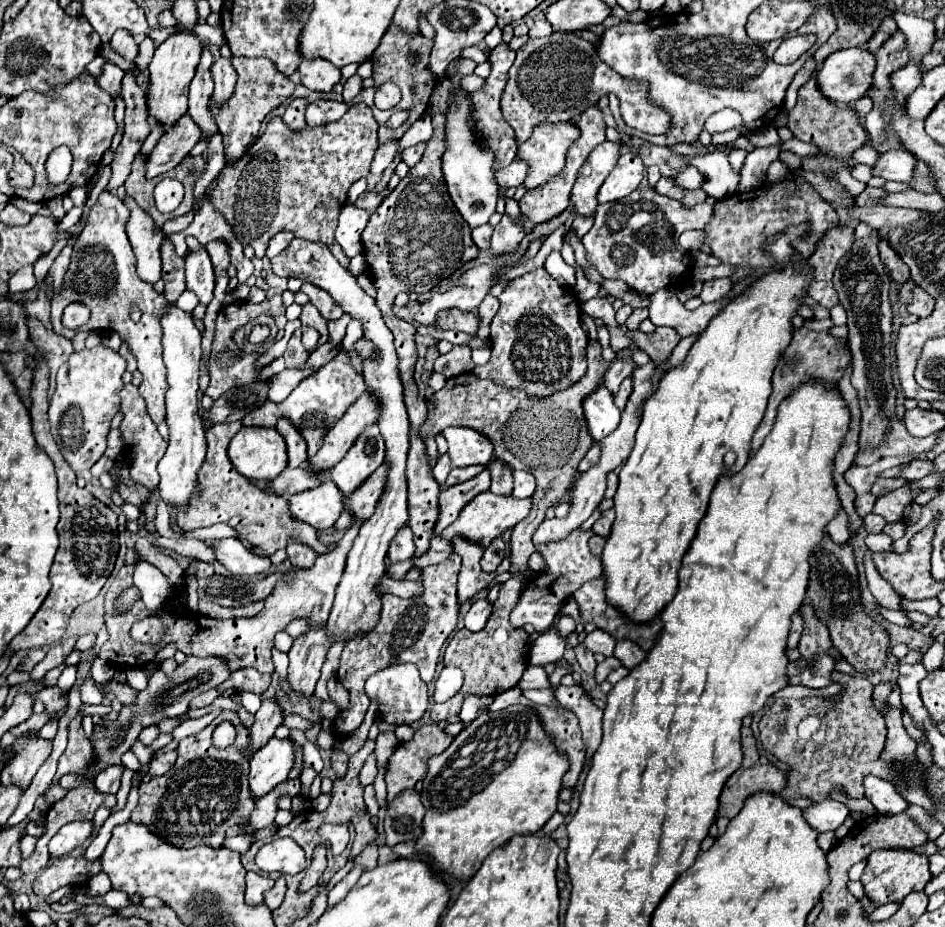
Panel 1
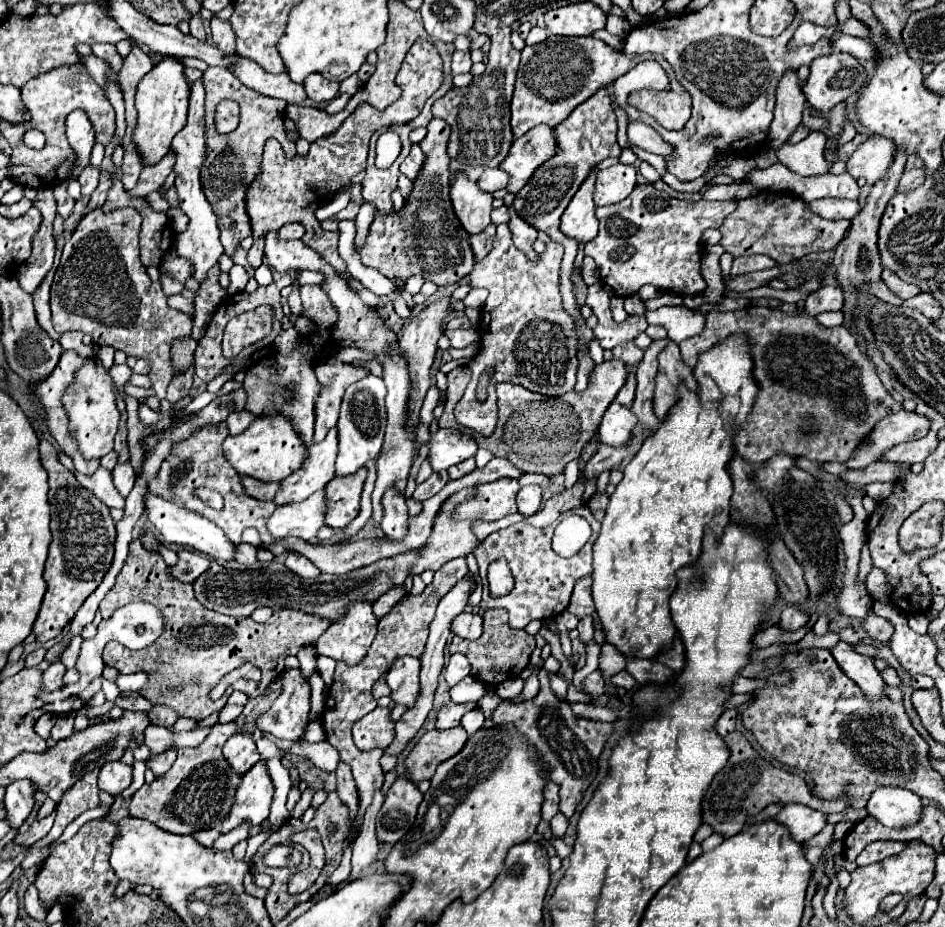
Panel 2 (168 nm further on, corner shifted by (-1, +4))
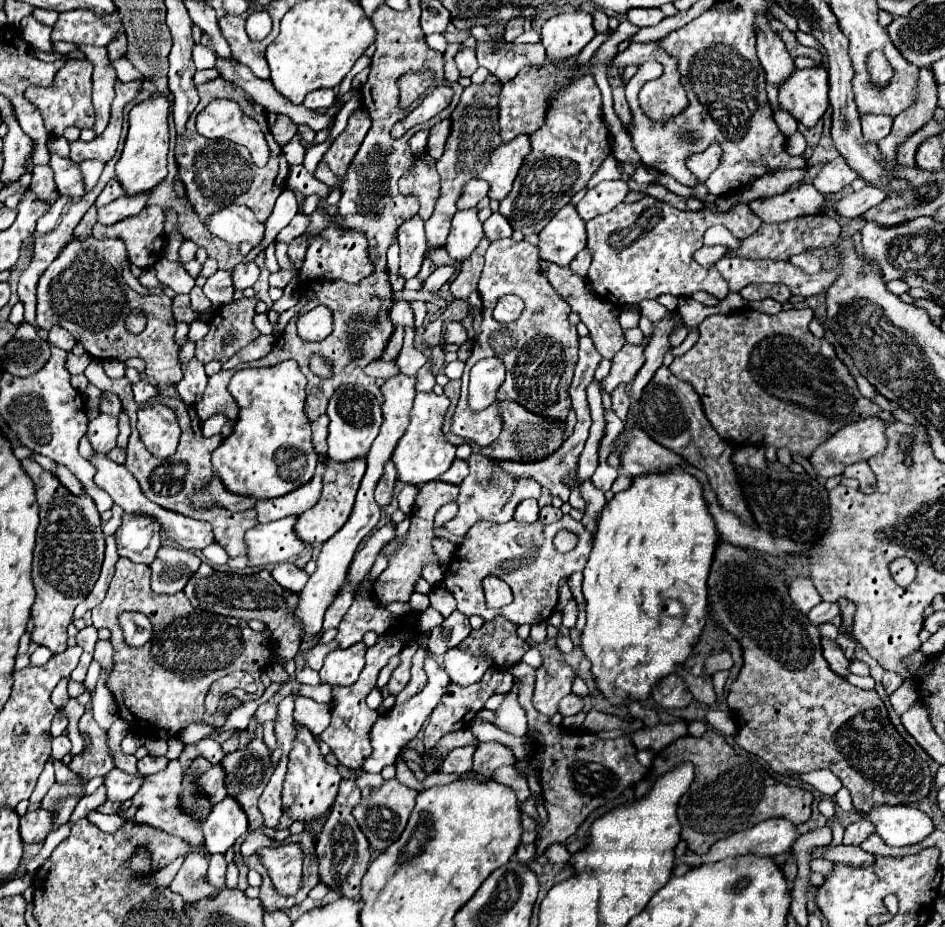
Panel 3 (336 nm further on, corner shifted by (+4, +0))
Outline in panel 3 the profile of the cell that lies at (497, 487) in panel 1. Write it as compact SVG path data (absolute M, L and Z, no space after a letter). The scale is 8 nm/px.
M471 453L467 463L469 463L469 475L459 485L461 491L459 491L459 497L457 497L459 513L455 515L455 519L445 523L445 527L453 535L463 537L469 531L469 527L477 521L495 521L495 523L511 521L515 507L523 499L539 499L541 497L541 485L535 479L505 473L503 469L495 467L493 459L489 459L489 457L483 457L479 453Z

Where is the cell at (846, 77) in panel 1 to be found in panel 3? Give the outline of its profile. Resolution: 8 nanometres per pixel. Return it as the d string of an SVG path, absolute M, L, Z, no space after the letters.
M823 67L795 69L779 87L779 107L791 113L801 125L813 127L825 113L829 79Z

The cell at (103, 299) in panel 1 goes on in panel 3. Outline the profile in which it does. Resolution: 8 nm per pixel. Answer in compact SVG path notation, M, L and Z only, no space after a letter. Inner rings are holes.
M81 239L81 241L71 241L61 255L45 269L37 283L37 325L41 329L51 329L53 325L59 325L67 329L77 343L85 347L89 355L93 355L99 361L105 359L119 359L127 361L129 357L141 357L147 363L147 379L149 381L161 381L161 383L171 383L175 385L181 379L181 365L177 361L177 345L175 345L175 319L171 313L171 299L167 295L149 295L141 297L127 285L119 281L121 277L121 265L127 261L127 253L123 251L123 245L119 239ZM87 251L99 251L99 259L93 253ZM133 309L143 309L147 315L147 327L139 335L131 335L125 329L125 319Z

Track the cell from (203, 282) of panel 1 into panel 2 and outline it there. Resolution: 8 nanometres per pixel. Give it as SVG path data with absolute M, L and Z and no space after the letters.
M196 81L190 85L190 111L188 111L188 123L186 127L174 137L172 141L172 151L176 151L176 189L178 189L178 199L180 199L180 209L188 215L190 223L188 229L184 233L178 235L178 243L176 243L176 253L180 257L186 257L192 267L194 273L192 277L202 283L208 275L208 269L218 261L218 257L224 253L222 245L220 245L220 231L216 225L216 215L212 211L212 205L208 203L204 191L202 191L202 183L200 183L200 171L202 165L206 161L206 125L204 125L204 87L202 81Z

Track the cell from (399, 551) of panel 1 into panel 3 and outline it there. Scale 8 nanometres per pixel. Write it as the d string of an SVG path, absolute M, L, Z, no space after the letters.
M389 461L385 465L385 471L383 471L383 475L381 475L379 483L377 483L377 489L375 489L375 501L379 503L379 507L389 505L395 481L397 481L397 471L395 471L395 465Z

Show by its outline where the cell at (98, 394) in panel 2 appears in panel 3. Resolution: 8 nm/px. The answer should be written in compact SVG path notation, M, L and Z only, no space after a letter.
M101 413L97 419L89 423L89 441L95 451L109 453L117 445L117 417Z

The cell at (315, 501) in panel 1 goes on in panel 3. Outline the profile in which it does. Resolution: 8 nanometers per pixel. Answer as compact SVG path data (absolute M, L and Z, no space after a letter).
M287 517L275 523L255 525L245 533L247 545L247 559L249 567L257 565L271 565L271 563L285 563L293 557L299 557L305 549L305 543L299 543L295 535L295 519Z

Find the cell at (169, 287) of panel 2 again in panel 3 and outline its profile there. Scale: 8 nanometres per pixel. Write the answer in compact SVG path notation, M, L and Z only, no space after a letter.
M149 267L142 270L142 273L139 276L138 280L143 287L149 290L150 294L161 295L164 293L163 286L157 279L154 268Z

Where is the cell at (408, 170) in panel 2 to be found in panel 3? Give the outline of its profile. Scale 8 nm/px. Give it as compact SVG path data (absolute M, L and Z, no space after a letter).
M427 155L415 157L415 165L411 169L413 173L399 179L399 189L403 193L413 193L421 201L419 217L427 221L433 215L435 203L439 199L439 175L435 171L435 161Z

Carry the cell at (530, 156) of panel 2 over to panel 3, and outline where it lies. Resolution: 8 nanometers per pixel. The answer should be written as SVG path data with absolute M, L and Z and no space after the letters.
M519 135L513 141L499 145L491 153L489 165L477 173L479 179L489 183L489 199L501 201L507 197L507 191L511 191L511 183L515 181L515 175L523 165L527 151L531 151L529 135Z

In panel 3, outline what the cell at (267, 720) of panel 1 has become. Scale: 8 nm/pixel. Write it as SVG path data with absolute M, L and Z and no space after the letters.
M213 765L205 775L199 777L197 781L199 791L207 795L207 799L215 805L225 799L225 783L223 783L223 769L219 765Z

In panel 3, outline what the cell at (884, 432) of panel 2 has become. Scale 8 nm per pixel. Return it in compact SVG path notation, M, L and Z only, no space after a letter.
M869 417L869 419L861 419L857 423L845 425L841 427L837 433L831 435L831 439L827 439L825 443L821 443L809 457L809 463L813 465L815 473L823 479L835 477L835 475L843 475L843 469L851 463L857 463L861 459L871 459L873 455L877 455L879 451L883 451L883 447L887 445L885 437L883 437L883 421L877 417Z

